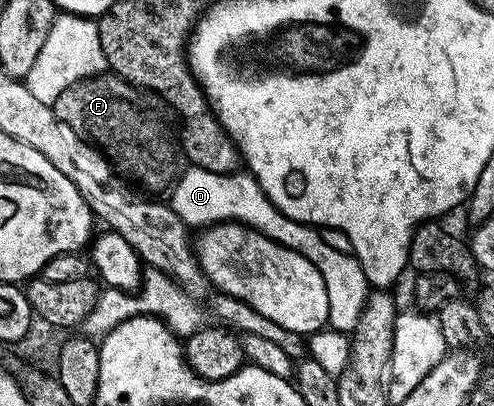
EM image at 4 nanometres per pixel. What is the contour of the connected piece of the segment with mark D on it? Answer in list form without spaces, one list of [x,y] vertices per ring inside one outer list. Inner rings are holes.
[[[188,167],[169,194],[171,209],[190,227],[204,228],[224,222],[244,224],[265,234],[271,240],[276,240],[281,246],[297,250],[297,254],[309,258],[309,262],[317,266],[325,282],[325,294],[329,294],[327,324],[339,332],[354,333],[369,295],[365,270],[361,270],[359,260],[354,254],[341,254],[341,250],[333,250],[333,246],[325,242],[318,227],[297,222],[281,210],[277,210],[275,203],[265,194],[265,190],[261,190],[254,176],[249,172],[241,173],[221,175],[215,171]]]

